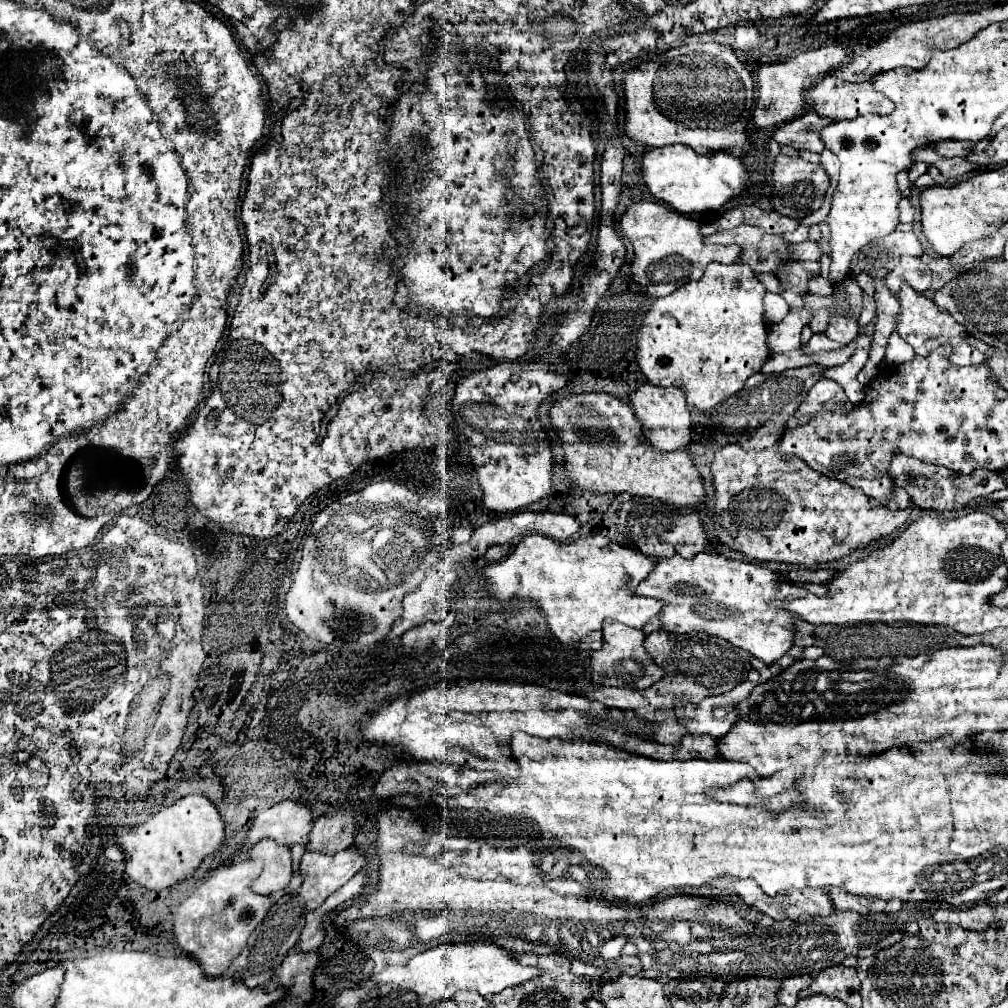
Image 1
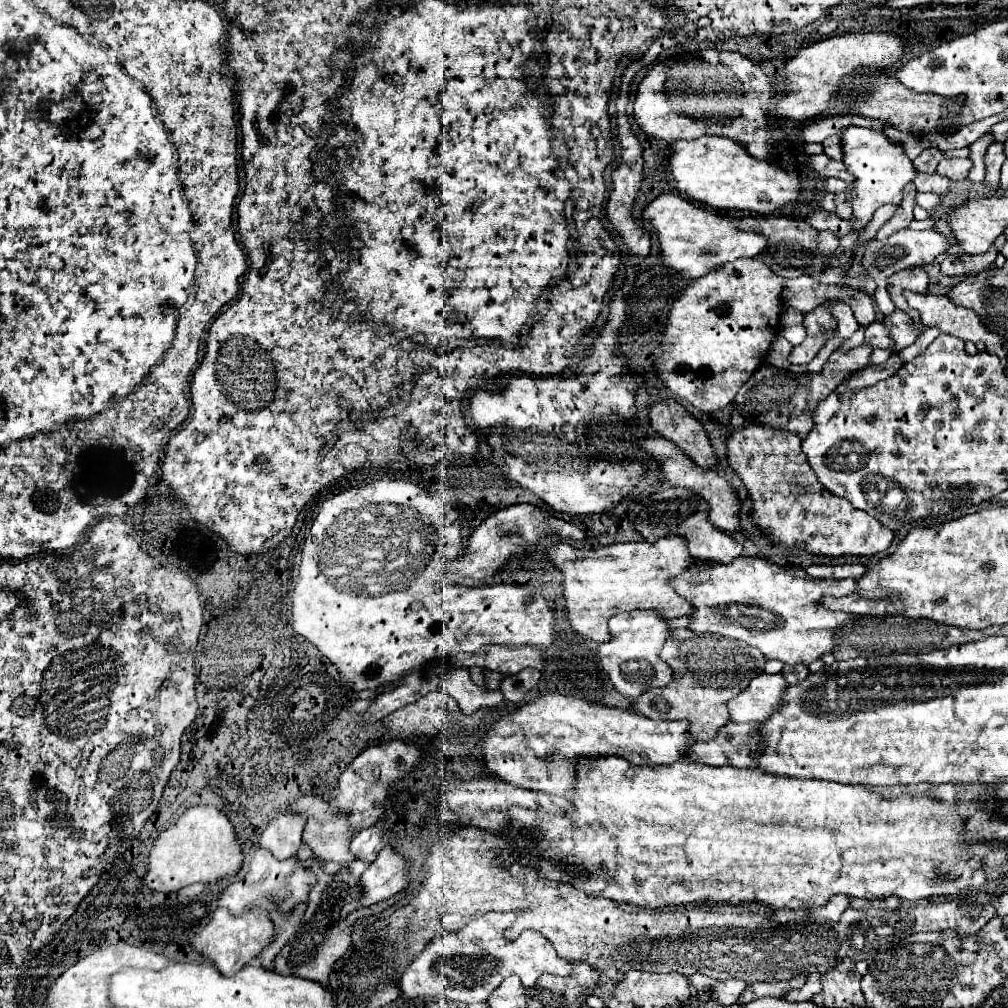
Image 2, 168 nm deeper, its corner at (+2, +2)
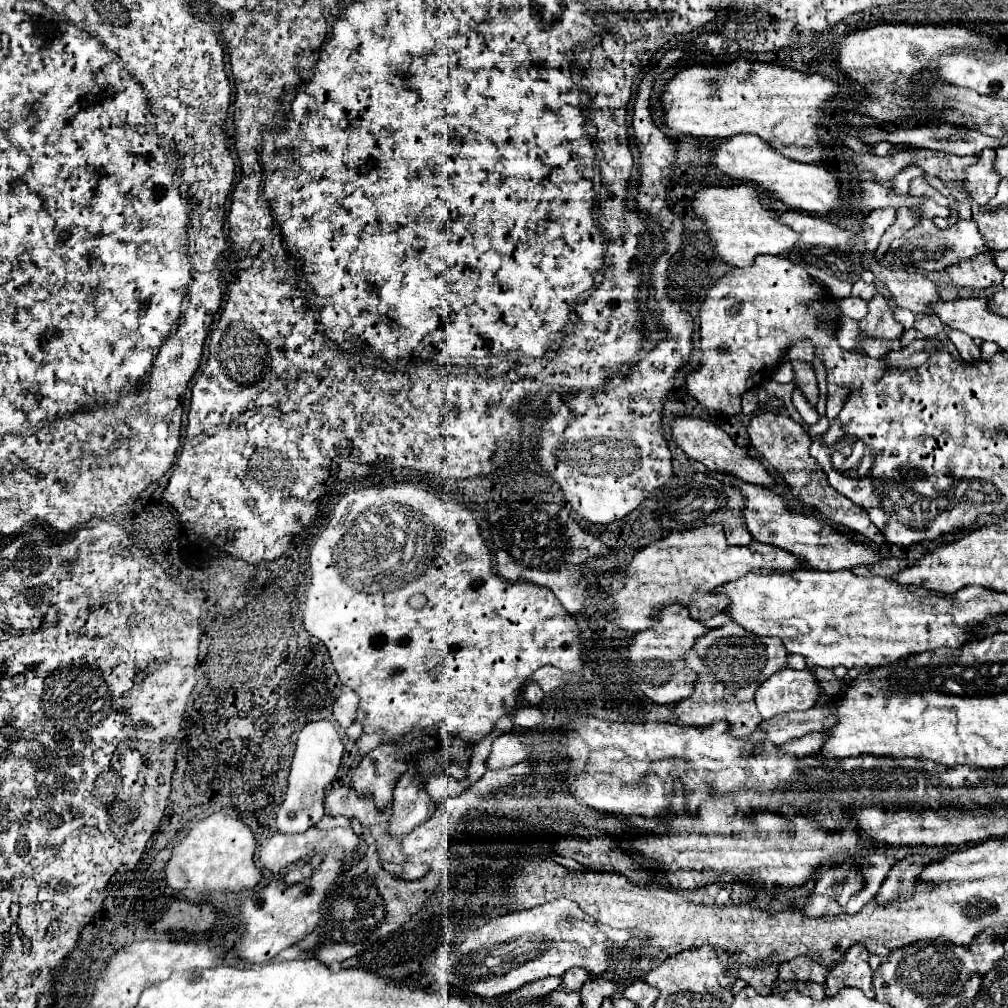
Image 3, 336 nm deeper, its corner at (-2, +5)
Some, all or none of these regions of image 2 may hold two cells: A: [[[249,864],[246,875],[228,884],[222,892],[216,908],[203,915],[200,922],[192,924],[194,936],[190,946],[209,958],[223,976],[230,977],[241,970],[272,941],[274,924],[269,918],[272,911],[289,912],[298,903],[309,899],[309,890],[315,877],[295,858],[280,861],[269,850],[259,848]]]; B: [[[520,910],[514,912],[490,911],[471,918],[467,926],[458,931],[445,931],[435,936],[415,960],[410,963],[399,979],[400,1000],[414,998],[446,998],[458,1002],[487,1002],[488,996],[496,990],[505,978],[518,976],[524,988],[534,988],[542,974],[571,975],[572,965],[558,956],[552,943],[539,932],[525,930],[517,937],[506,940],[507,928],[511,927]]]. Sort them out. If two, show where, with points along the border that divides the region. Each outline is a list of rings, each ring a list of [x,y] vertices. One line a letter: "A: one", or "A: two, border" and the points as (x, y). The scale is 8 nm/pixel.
A: one
B: one

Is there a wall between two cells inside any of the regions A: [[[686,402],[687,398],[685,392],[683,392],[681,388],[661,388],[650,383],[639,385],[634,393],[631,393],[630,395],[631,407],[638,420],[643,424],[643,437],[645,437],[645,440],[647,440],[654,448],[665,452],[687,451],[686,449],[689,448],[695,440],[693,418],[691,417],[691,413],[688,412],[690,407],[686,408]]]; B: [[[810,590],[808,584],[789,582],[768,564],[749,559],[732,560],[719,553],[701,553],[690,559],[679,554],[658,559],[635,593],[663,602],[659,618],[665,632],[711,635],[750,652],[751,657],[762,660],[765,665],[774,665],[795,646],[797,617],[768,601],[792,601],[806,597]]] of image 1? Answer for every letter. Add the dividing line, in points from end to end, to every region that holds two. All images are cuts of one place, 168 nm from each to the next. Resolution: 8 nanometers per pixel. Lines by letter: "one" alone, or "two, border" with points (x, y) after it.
A: one
B: one

